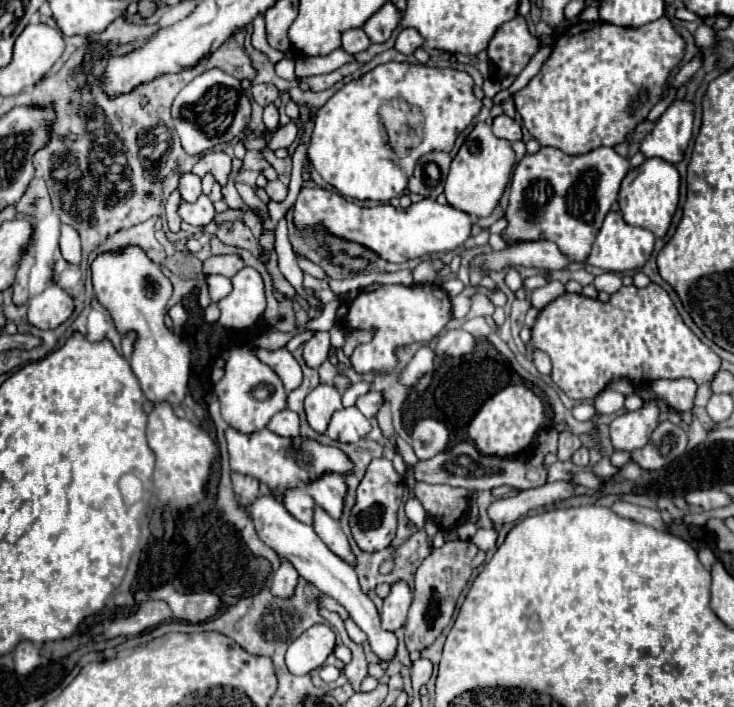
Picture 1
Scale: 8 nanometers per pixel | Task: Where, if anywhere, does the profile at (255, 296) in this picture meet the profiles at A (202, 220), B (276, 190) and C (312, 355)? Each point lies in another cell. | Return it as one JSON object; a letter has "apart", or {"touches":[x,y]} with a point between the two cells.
{"A":"apart","B":"apart","C":"apart"}

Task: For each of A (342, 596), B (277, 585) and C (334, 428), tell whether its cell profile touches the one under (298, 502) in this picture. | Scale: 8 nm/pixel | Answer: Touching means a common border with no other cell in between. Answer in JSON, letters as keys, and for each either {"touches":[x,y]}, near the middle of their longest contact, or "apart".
{"A":{"touches":[294,516]},"B":"apart","C":"apart"}

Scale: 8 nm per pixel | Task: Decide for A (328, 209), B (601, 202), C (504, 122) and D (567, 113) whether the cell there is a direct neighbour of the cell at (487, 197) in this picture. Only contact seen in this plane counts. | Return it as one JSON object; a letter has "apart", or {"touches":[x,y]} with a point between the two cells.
{"A":{"touches":[461,211]},"B":{"touches":[511,173]},"C":{"touches":[498,137]},"D":"apart"}

